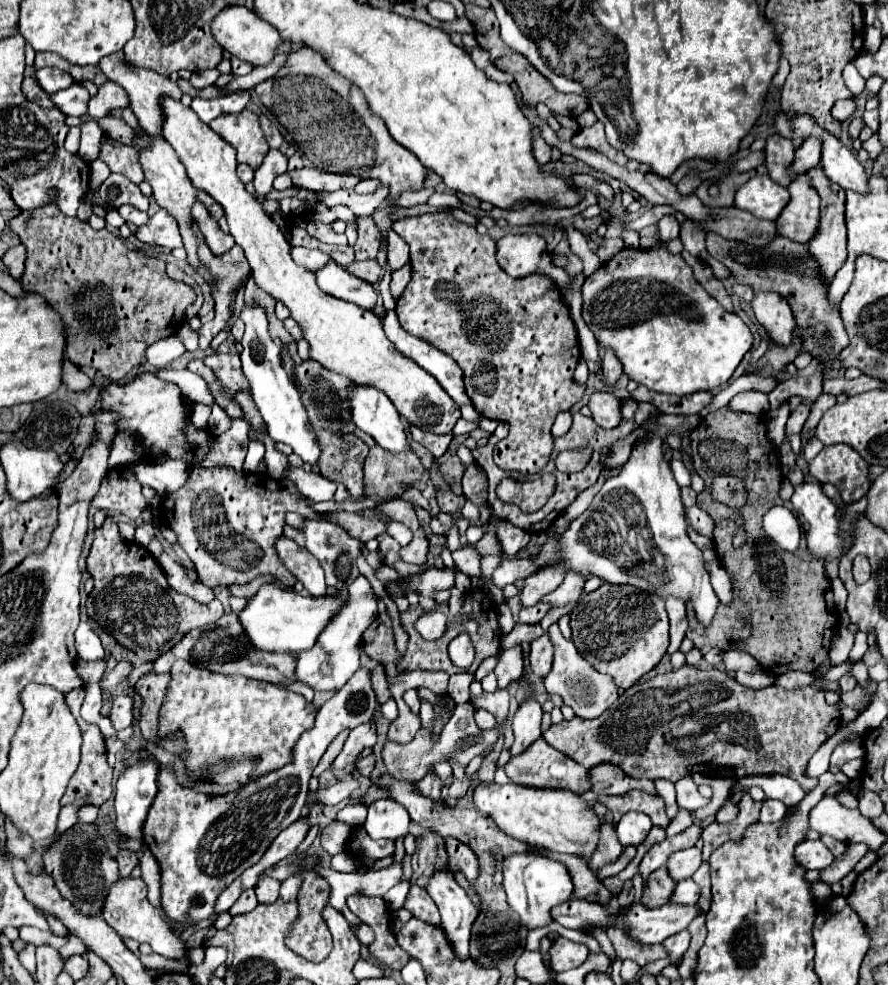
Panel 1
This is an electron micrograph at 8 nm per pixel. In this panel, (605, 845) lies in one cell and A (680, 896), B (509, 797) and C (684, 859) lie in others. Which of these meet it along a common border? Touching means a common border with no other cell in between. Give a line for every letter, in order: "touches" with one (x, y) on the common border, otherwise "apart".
A: apart
B: touches (599, 830)
C: apart

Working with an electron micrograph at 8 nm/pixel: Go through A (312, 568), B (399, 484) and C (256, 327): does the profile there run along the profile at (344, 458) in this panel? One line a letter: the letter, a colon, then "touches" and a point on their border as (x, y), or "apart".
A: apart
B: touches (363, 473)
C: touches (312, 430)

